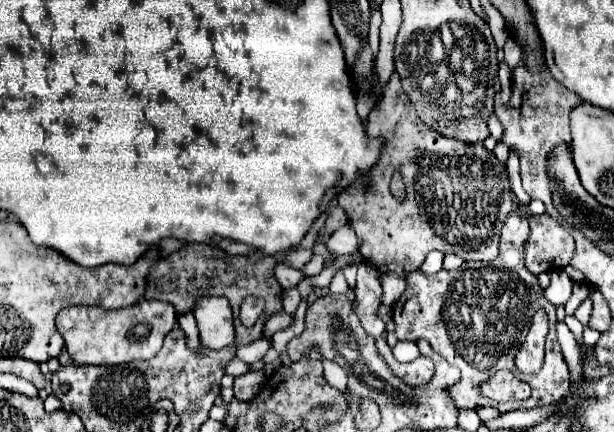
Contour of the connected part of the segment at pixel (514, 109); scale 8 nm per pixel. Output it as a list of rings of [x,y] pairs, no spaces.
[[[521,58],[519,64],[513,68],[513,78],[511,78],[511,98],[507,104],[503,104],[501,96],[495,98],[495,114],[503,124],[503,136],[501,142],[519,154],[521,162],[521,180],[523,180],[523,190],[531,198],[543,200],[547,206],[547,214],[553,218],[561,218],[557,208],[553,206],[551,200],[551,190],[549,190],[549,176],[545,172],[545,164],[549,160],[549,154],[553,148],[559,144],[569,146],[571,144],[571,130],[569,130],[569,114],[573,108],[581,104],[581,98],[575,92],[569,92],[563,84],[559,84],[543,64],[541,72],[531,72],[525,66],[525,60]]]

